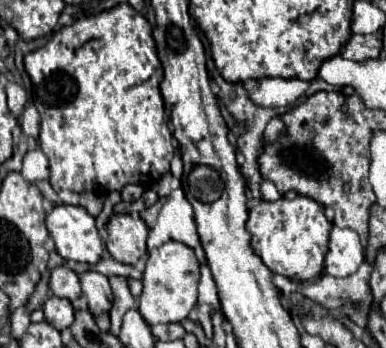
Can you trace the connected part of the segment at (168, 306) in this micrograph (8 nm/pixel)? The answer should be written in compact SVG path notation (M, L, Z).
M168 241L150 251L146 261L146 271L142 277L144 291L138 299L138 311L148 325L156 323L180 323L188 317L198 299L200 281L200 261L192 247L180 241Z

